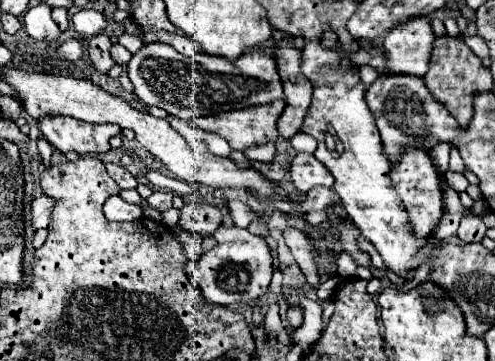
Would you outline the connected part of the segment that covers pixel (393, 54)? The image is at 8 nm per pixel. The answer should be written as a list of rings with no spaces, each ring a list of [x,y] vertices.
[[[413,16],[407,22],[399,22],[399,26],[395,24],[383,42],[387,54],[385,72],[423,76],[429,68],[435,38],[431,16]]]

